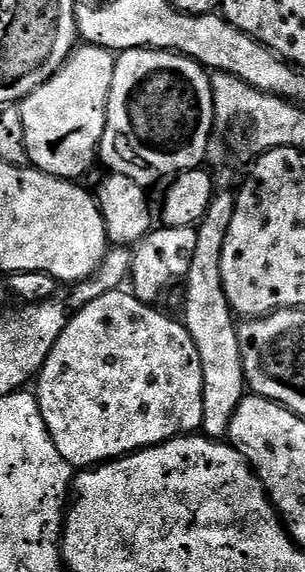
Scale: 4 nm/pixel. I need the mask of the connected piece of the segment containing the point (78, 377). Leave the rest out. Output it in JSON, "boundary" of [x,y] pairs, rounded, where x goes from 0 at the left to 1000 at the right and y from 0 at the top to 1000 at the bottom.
{"boundary":[[[420,505],[367,507],[311,524],[298,524],[236,551],[230,563],[216,561],[200,573],[193,594],[167,608],[131,654],[115,663],[115,694],[128,706],[128,720],[148,736],[154,755],[207,804],[220,804],[243,818],[302,818],[338,808],[364,808],[374,801],[403,801],[449,787],[479,787],[489,780],[515,780],[564,766],[630,760],[659,752],[666,734],[666,643],[656,640],[652,615],[639,596],[593,559],[551,556],[515,544],[511,533],[462,528]]]}

